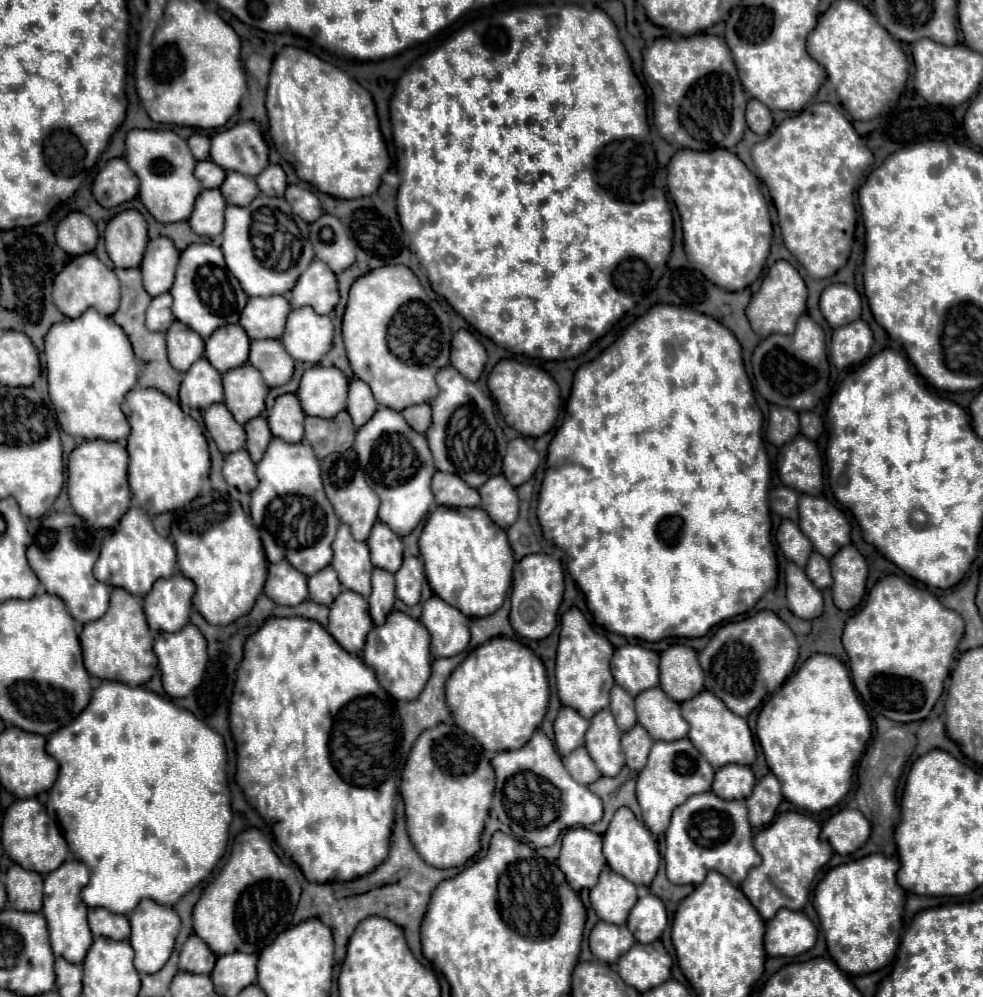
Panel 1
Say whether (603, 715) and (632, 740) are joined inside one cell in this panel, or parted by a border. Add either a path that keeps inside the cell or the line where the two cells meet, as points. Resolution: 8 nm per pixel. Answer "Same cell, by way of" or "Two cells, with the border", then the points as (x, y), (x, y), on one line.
Two cells, with the border (623, 733), (621, 747), (623, 753), (625, 754), (625, 767)

